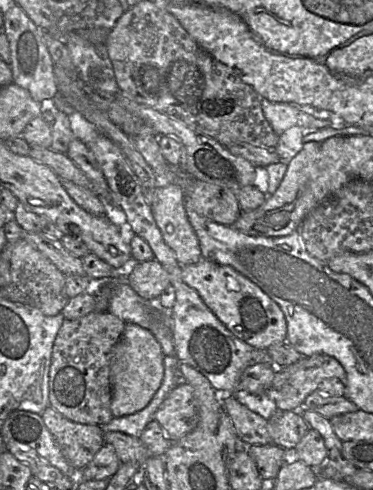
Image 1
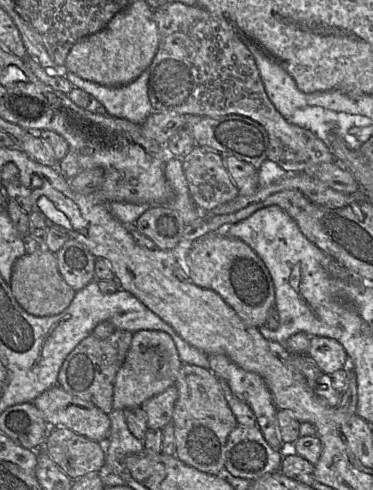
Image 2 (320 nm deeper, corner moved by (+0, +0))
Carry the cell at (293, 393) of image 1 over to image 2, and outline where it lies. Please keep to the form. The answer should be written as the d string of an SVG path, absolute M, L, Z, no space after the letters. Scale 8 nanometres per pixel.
M311 336L307 355L327 375L348 368L348 355L342 344L333 338Z

